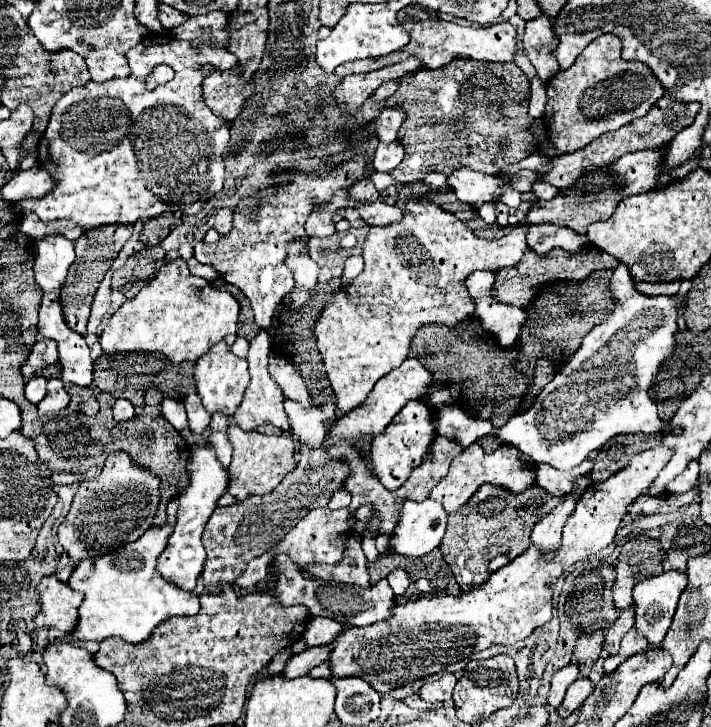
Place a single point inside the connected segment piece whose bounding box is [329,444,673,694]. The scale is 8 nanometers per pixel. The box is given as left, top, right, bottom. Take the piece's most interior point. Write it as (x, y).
(422, 637)

